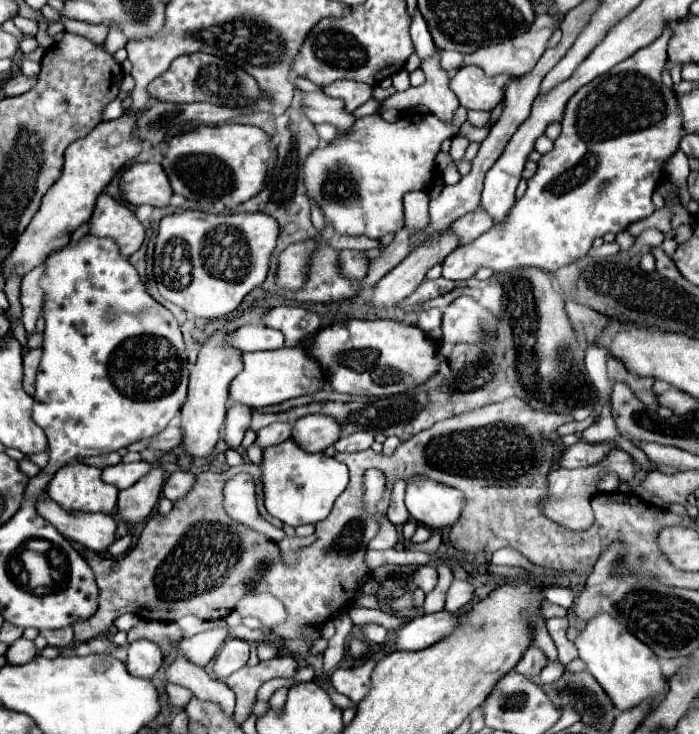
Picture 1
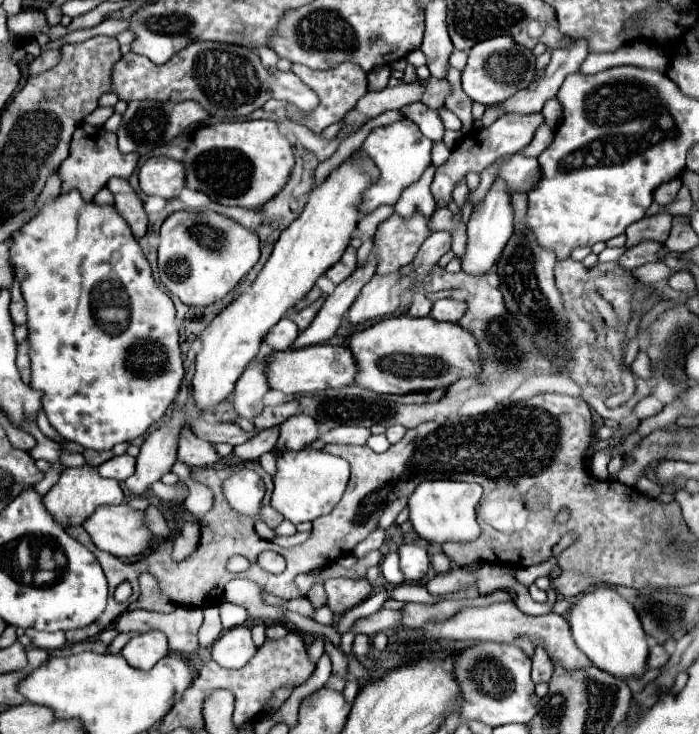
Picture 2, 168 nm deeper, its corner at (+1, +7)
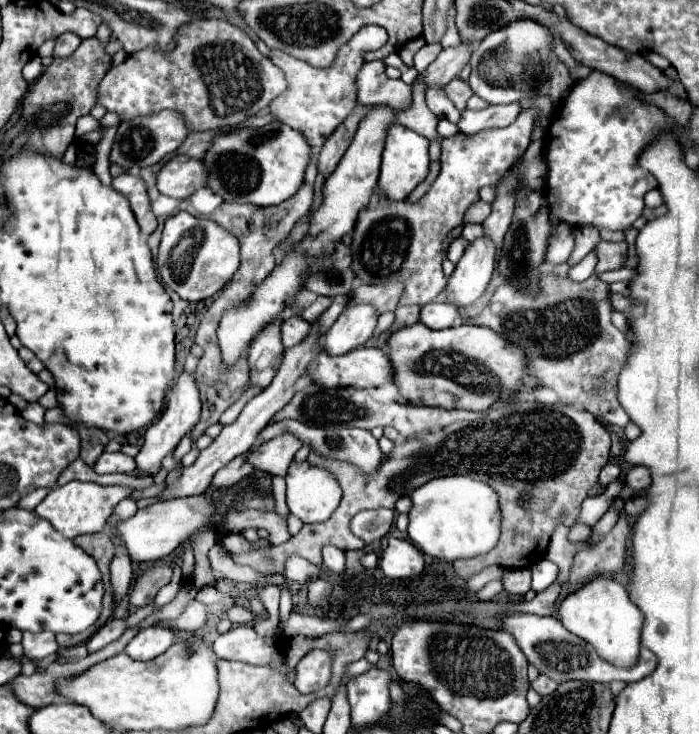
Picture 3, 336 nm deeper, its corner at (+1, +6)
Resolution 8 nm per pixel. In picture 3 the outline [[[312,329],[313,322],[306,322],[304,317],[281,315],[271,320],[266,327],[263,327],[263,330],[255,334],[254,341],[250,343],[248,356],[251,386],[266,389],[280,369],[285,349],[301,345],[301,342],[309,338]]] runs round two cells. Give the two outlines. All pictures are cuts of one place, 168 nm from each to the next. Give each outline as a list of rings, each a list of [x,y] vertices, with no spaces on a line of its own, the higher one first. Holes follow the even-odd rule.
[[[284,315],[274,318],[255,334],[250,343],[248,362],[252,387],[266,389],[280,369],[285,351],[281,331],[283,322]]]
[[[284,316],[281,328],[282,344],[285,349],[301,345],[301,342],[309,338],[310,331],[313,329],[313,322],[306,322],[301,316]]]

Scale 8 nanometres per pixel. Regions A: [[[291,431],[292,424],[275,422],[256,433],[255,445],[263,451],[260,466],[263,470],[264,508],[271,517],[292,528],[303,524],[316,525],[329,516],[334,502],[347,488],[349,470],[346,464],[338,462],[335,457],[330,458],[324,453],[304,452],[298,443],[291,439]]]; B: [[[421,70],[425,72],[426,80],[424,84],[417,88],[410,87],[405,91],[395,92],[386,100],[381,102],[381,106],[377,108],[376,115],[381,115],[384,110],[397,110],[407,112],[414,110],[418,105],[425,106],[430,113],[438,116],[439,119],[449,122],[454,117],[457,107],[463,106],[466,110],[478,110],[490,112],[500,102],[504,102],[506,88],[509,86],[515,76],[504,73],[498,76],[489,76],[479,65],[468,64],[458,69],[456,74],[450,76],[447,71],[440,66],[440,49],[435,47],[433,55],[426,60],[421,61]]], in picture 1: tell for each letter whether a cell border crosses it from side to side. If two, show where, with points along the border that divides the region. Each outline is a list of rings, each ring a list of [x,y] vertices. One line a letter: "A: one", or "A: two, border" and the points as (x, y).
A: two, border (290, 439), (287, 438), (279, 443), (270, 445), (263, 451)
B: two, border (451, 76), (449, 78), (449, 86), (460, 104)

